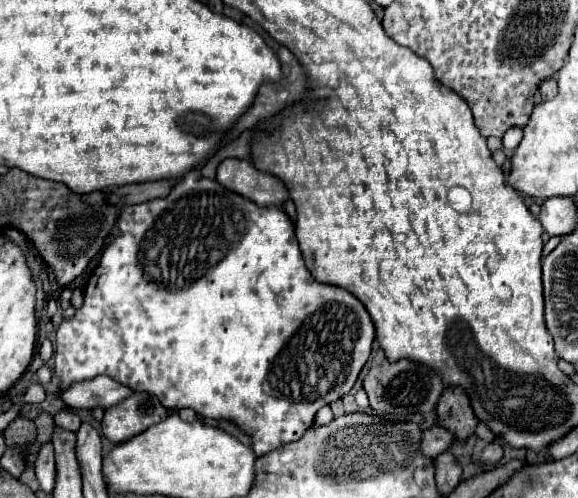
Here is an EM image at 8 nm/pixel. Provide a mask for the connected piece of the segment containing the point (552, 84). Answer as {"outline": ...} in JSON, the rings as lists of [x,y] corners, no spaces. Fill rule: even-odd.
{"outline":[[[547,78],[545,82],[539,84],[541,100],[551,100],[555,94],[557,94],[557,80],[555,78]]]}

